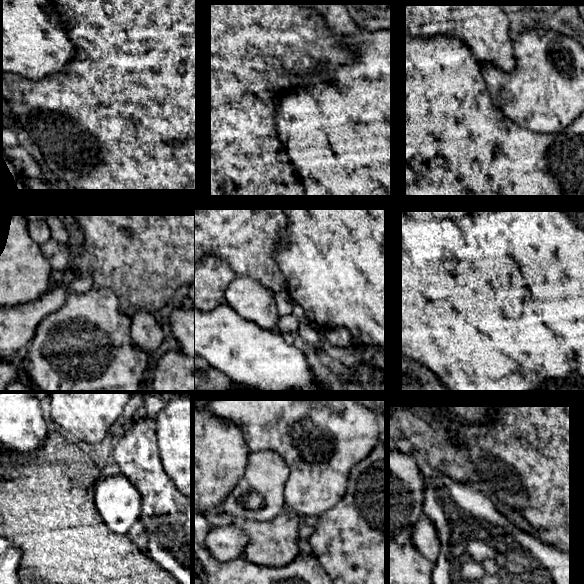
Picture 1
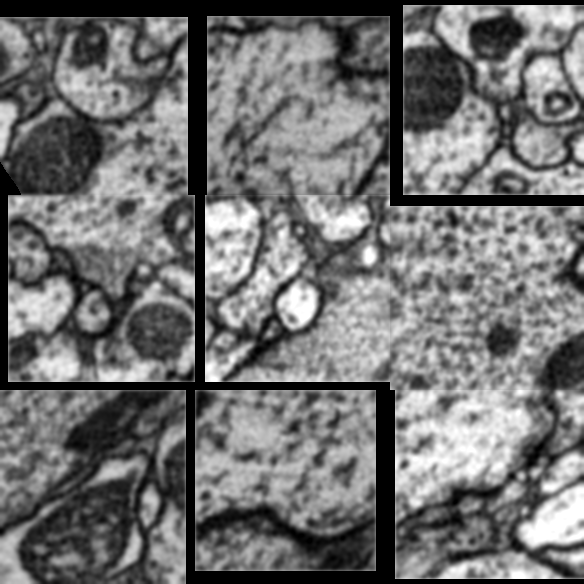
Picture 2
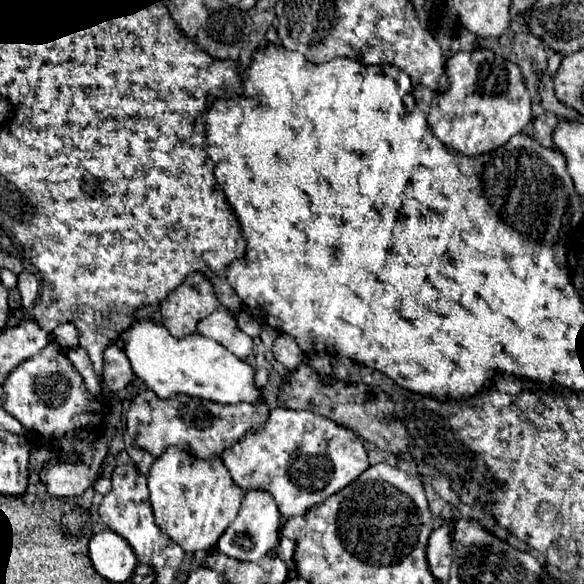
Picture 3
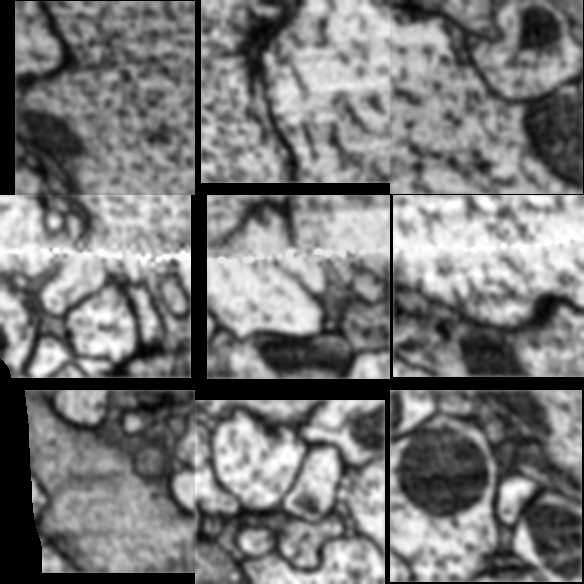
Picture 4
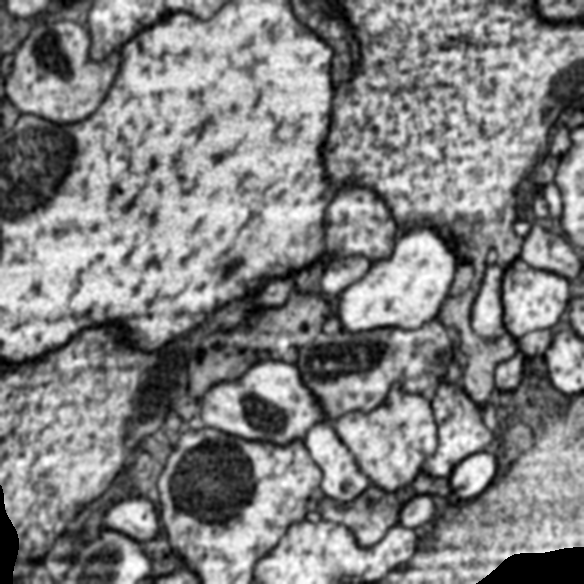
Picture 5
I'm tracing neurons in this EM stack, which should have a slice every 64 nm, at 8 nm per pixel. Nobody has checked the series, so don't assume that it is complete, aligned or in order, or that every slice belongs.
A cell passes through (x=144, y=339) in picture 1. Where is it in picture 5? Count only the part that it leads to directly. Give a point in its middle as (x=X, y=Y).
(x=462, y=277)

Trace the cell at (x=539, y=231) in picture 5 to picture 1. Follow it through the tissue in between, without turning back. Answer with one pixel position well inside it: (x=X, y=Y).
(x=7, y=328)

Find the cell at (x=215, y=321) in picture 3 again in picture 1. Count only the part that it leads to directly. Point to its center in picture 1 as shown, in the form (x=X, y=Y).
(x=248, y=297)

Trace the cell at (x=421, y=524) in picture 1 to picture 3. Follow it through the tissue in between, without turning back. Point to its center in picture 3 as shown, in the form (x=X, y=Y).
(x=440, y=551)

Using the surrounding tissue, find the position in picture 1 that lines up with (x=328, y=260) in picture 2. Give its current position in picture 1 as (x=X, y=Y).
(x=91, y=458)

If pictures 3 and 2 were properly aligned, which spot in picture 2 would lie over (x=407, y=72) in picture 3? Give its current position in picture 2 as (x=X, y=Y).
(x=179, y=38)

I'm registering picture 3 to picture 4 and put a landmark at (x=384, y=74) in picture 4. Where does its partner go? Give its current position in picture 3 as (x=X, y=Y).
(x=323, y=136)

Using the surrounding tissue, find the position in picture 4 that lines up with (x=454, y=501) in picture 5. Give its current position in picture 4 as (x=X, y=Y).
(x=204, y=537)

